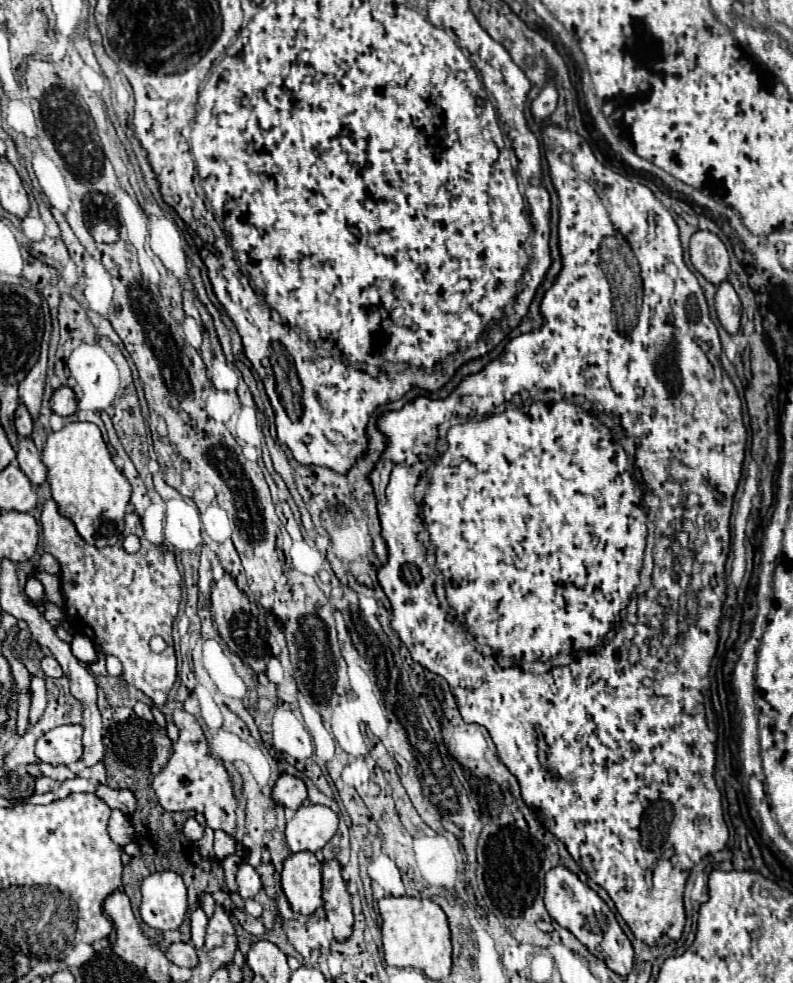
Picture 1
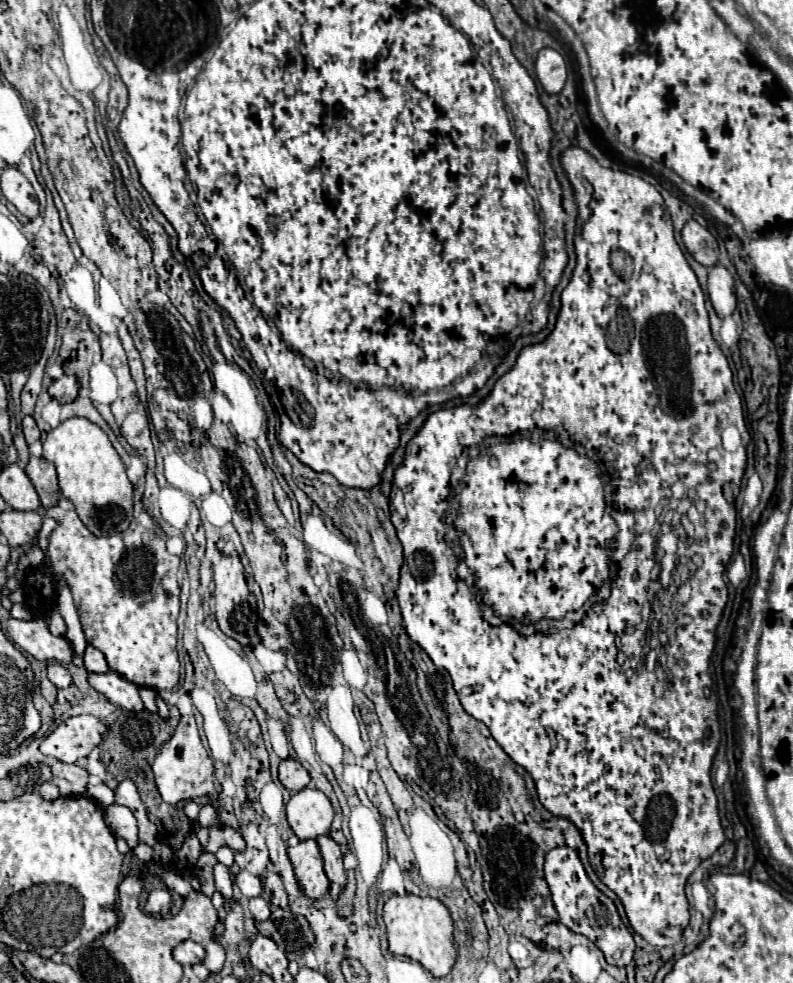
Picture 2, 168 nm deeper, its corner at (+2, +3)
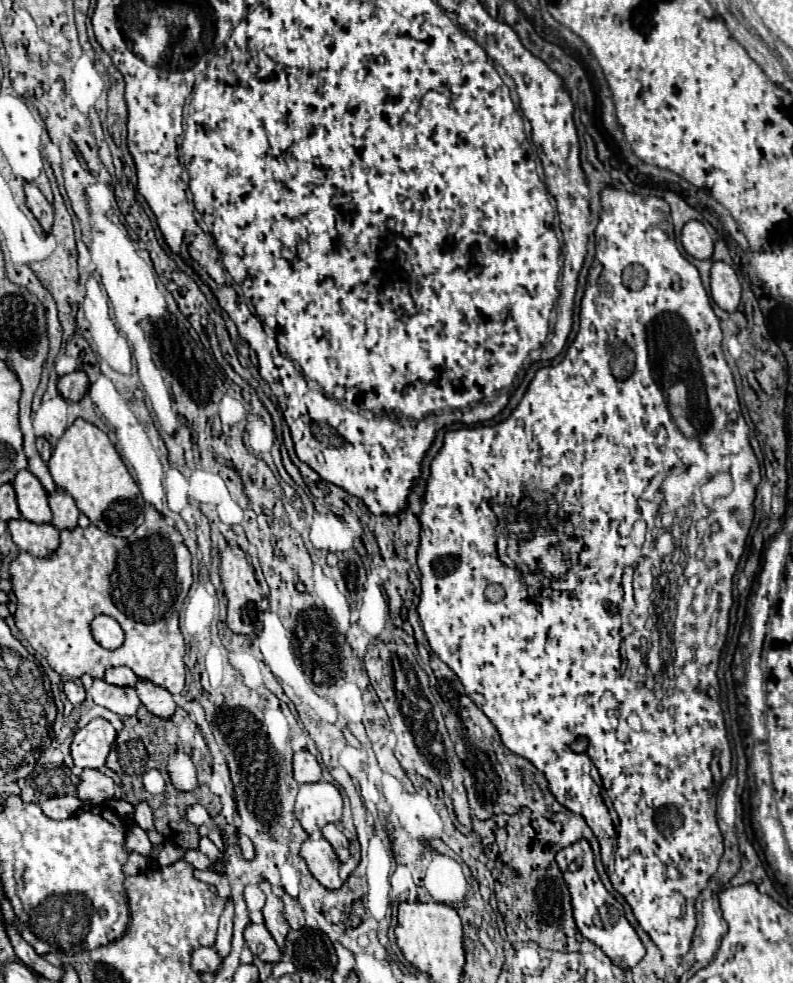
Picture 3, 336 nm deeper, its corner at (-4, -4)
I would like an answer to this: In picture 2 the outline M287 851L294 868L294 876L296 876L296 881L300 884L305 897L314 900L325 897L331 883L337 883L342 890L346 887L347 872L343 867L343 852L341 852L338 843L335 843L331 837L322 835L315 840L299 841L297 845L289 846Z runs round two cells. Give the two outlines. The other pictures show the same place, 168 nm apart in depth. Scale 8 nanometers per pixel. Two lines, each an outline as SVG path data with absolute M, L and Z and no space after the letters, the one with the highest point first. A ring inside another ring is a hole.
M322 835L315 839L322 854L323 869L329 883L337 883L340 889L344 890L347 883L346 871L343 867L343 852L338 843L335 843L331 837Z
M314 839L289 846L287 855L294 868L294 876L305 897L320 899L329 892L329 879L323 869L322 854Z

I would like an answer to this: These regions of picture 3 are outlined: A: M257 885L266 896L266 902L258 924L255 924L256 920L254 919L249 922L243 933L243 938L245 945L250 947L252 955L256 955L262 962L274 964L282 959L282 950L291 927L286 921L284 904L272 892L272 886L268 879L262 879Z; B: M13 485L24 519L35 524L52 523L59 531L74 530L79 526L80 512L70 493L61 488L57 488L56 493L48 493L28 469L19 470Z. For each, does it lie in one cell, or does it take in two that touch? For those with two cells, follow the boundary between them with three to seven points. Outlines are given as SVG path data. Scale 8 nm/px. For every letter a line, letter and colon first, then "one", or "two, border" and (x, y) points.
A: two, border (261, 918), (274, 942), (281, 950)
B: two, border (49, 493), (48, 505), (52, 515), (52, 522)

